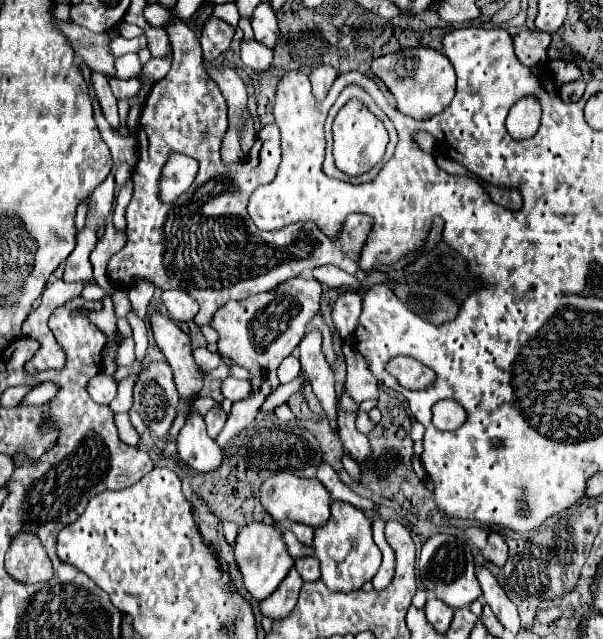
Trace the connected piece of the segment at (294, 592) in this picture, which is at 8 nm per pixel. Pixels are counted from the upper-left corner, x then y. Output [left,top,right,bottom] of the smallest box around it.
[259,571,303,621]

